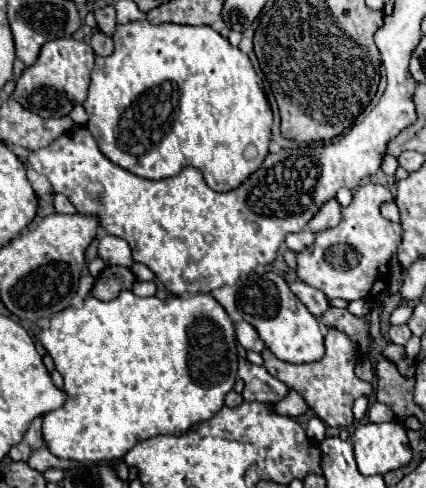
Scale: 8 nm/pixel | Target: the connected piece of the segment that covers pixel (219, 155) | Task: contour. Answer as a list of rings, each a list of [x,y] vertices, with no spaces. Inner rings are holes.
[[[138,20],[116,26],[112,38],[114,54],[96,58],[88,98],[84,102],[90,116],[86,126],[106,158],[150,180],[170,178],[184,166],[194,166],[216,192],[238,188],[260,168],[268,154],[272,110],[258,84],[250,58],[244,52],[234,48],[210,26],[152,26],[148,20]]]

